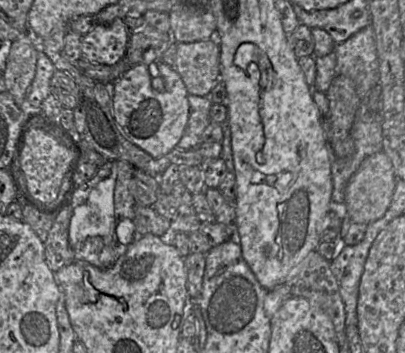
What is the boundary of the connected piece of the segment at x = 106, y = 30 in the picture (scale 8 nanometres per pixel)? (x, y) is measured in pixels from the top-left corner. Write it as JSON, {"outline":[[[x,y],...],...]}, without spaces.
{"outline":[[[124,19],[98,23],[82,36],[81,57],[90,63],[115,65],[124,58],[129,39]]]}

